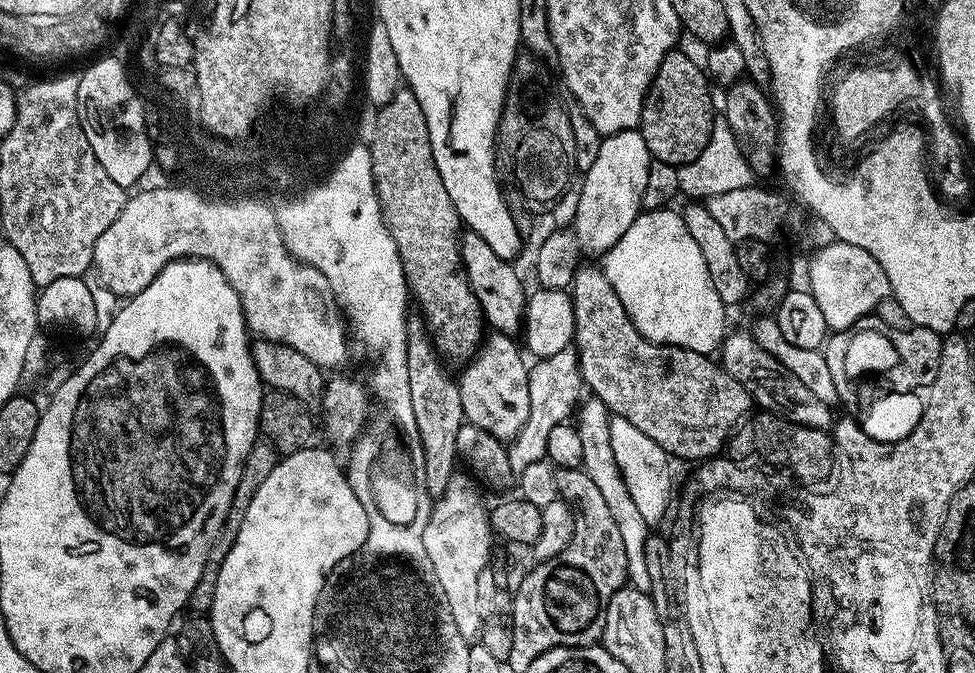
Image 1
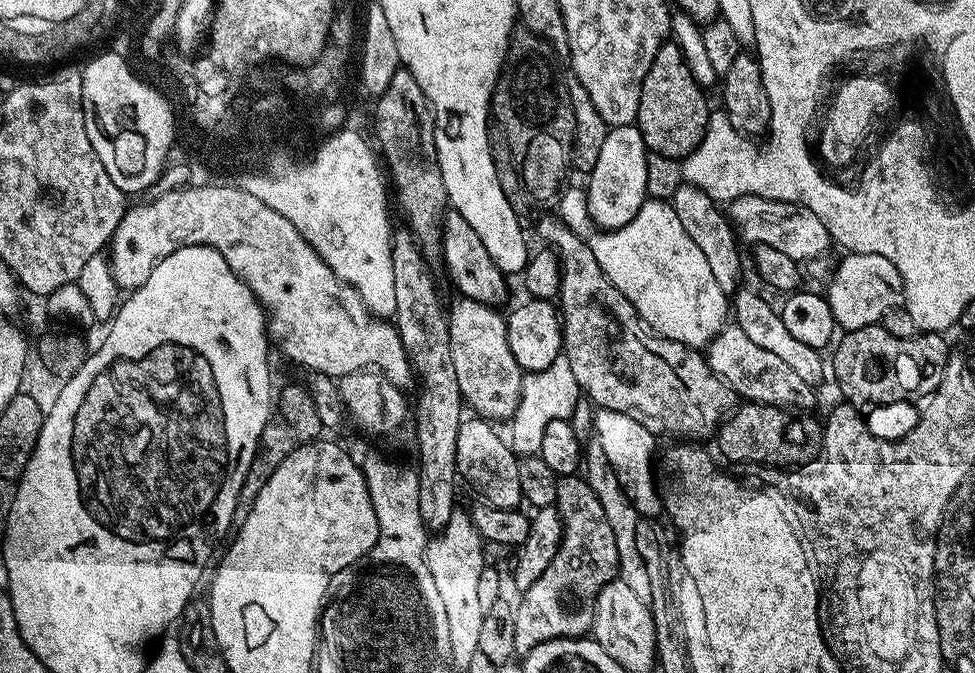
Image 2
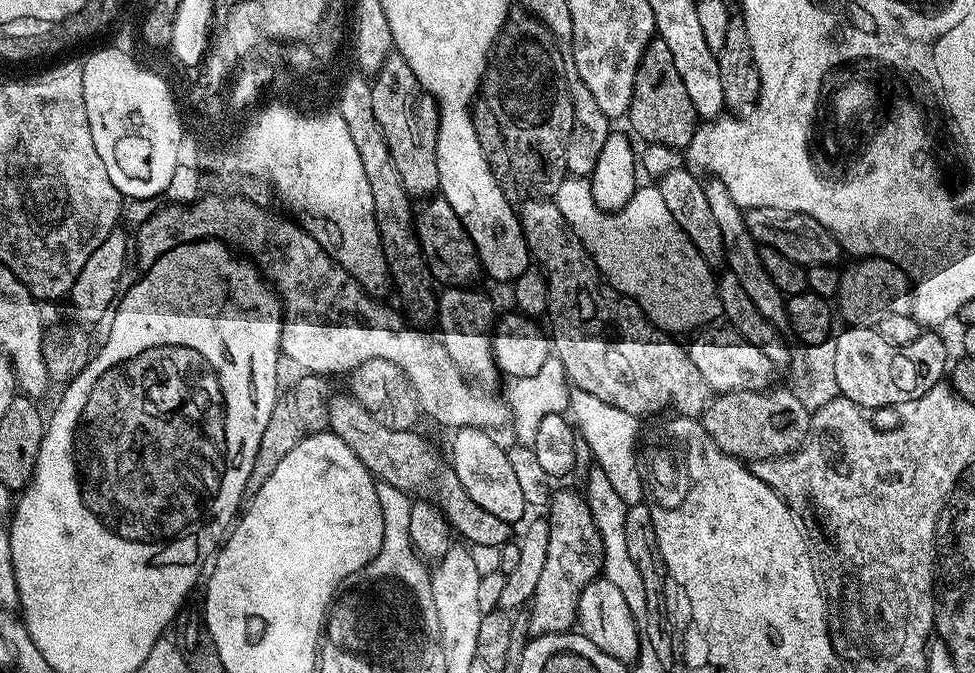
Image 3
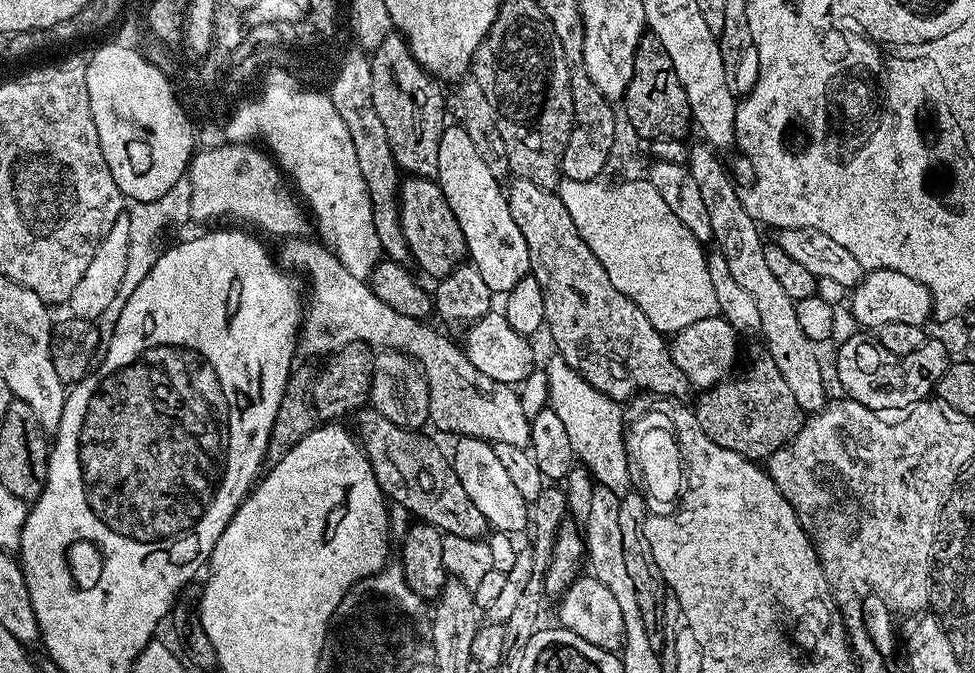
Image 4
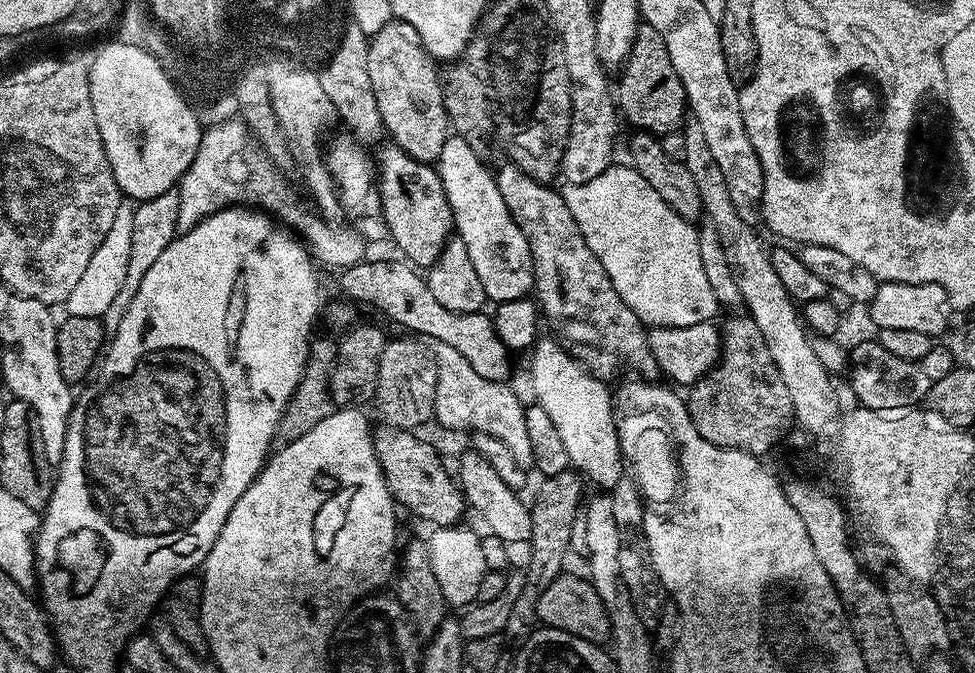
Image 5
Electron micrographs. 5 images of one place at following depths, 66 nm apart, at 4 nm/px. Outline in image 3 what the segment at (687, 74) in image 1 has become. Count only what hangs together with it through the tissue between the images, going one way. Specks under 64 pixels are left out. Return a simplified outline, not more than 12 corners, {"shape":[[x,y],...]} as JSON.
{"shape":[[670,46],[644,51],[626,120],[684,150],[698,127]]}

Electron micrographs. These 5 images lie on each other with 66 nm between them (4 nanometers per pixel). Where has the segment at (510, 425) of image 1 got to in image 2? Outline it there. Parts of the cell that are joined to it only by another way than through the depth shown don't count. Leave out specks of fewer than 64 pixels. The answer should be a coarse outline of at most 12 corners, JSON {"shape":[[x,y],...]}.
{"shape":[[456,298],[450,358],[463,403],[511,421],[525,373],[505,313]]}

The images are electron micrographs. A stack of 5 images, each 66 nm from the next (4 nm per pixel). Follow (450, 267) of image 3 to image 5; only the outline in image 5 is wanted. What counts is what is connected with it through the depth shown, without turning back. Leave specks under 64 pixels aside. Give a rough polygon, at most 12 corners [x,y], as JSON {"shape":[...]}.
{"shape":[[385,143],[379,215],[427,270],[454,232],[439,171]]}

